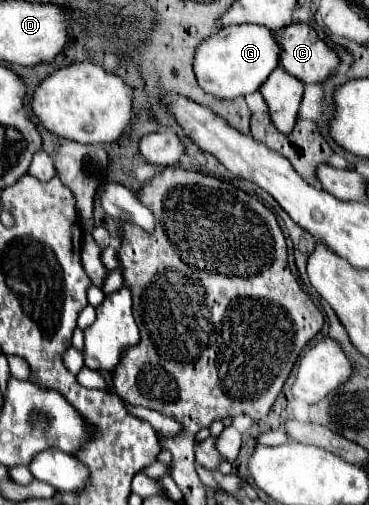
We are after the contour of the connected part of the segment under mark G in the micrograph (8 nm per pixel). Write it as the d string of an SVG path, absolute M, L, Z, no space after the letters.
M241 24L241 26L229 26L221 28L209 38L205 38L197 48L193 56L193 72L199 82L199 86L223 100L247 96L255 90L259 90L261 82L277 68L277 42L273 42L273 34L269 28L253 26L253 24Z

